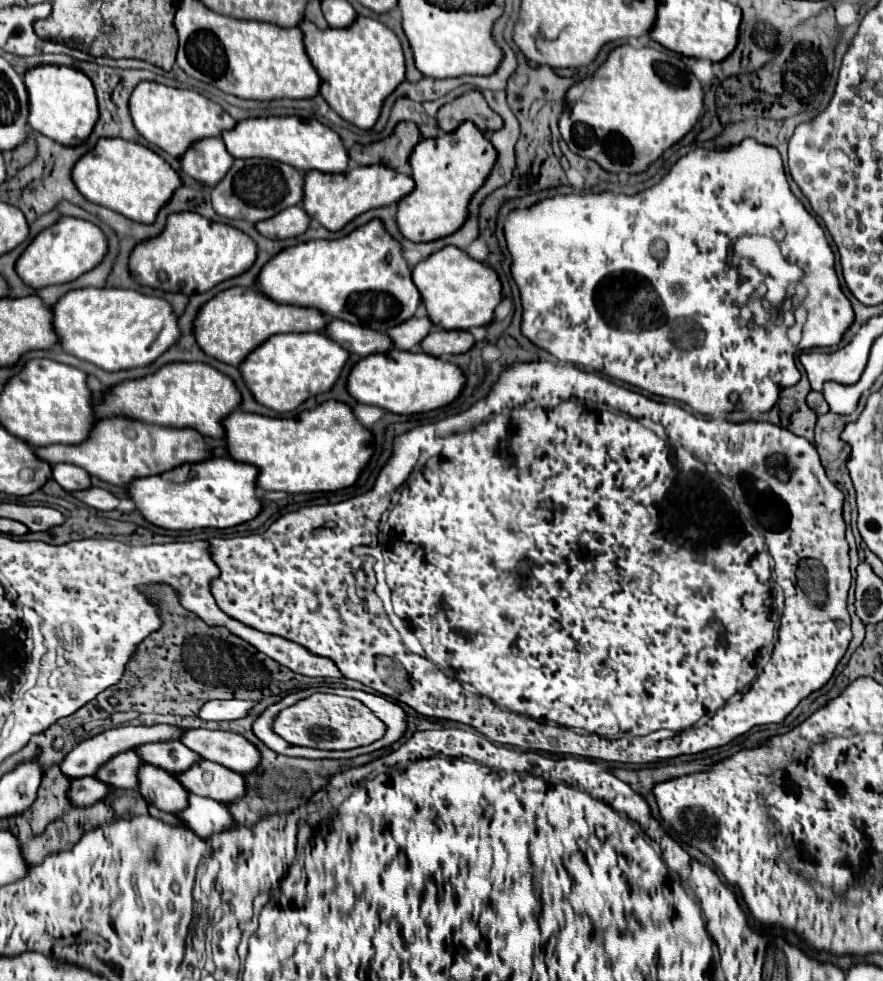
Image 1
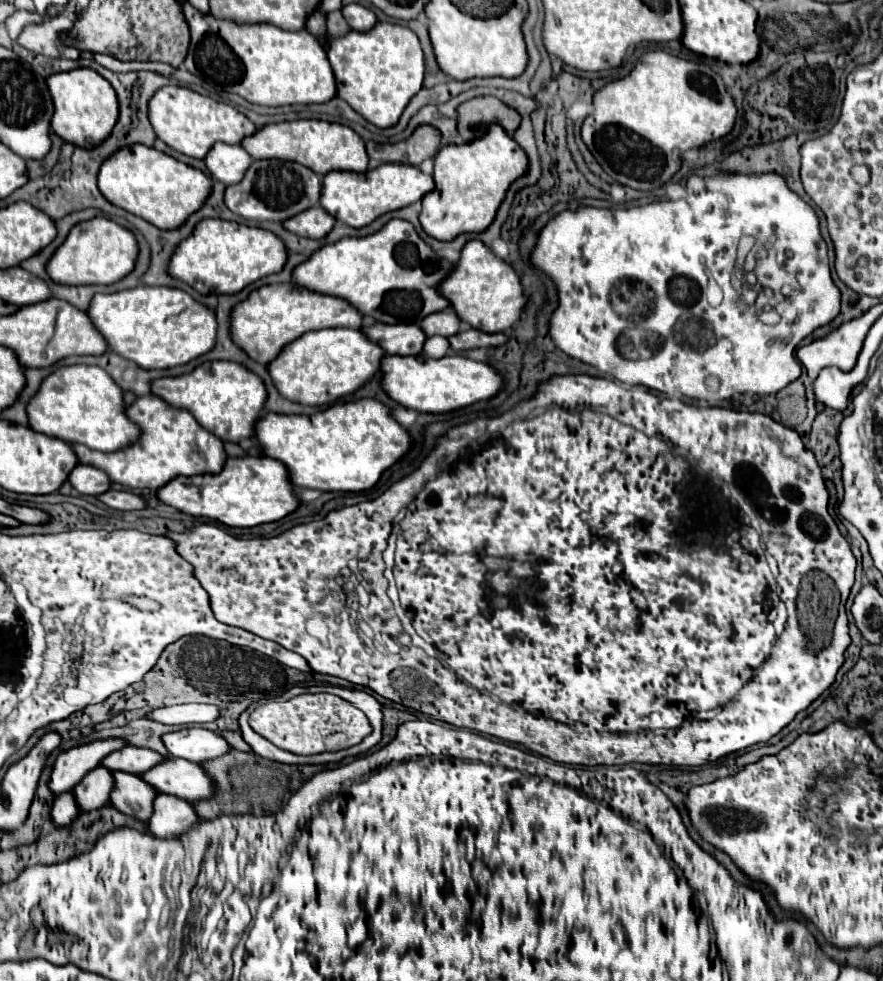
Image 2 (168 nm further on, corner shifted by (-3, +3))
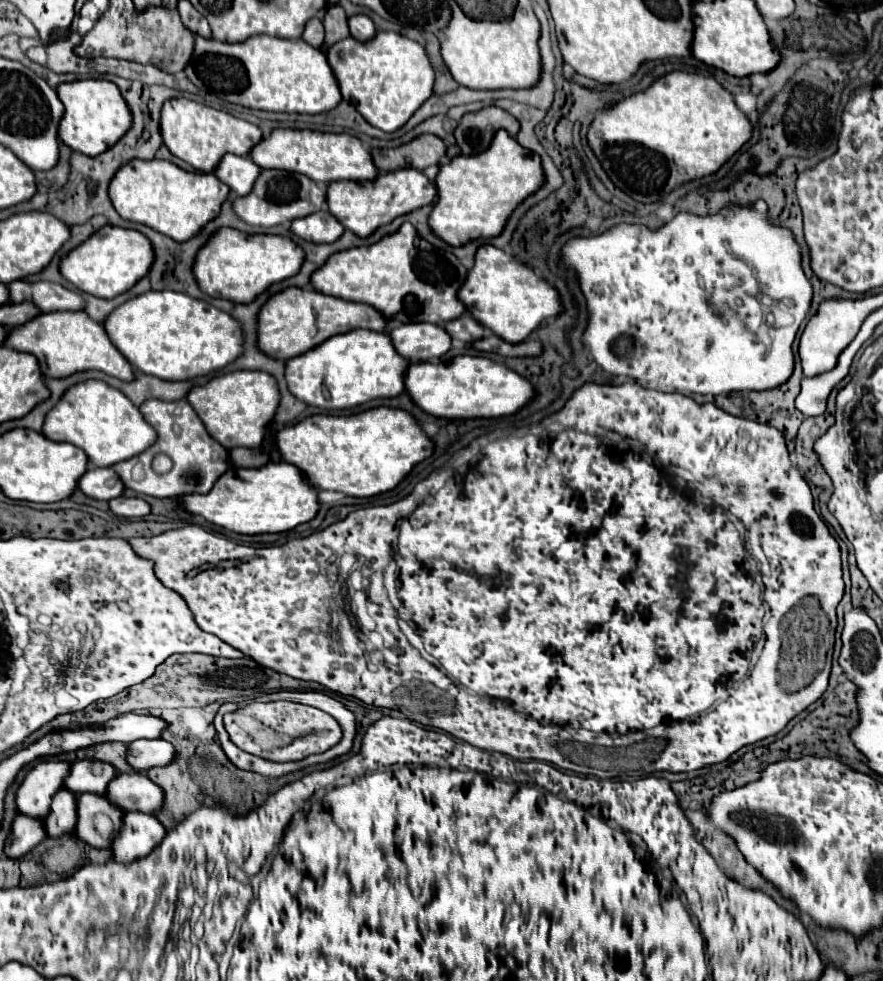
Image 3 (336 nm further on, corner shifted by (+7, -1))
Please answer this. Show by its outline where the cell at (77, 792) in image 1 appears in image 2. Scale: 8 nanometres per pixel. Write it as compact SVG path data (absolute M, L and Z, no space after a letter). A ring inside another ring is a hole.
M66 792L66 794L60 794L54 798L54 804L52 804L52 822L56 828L64 828L64 826L70 826L76 818L78 818L78 806L76 806L76 800L72 796L72 792Z

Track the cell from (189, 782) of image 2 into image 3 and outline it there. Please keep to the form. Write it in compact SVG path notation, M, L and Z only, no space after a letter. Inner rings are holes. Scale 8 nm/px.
M140 772L118 774L110 782L106 794L110 794L110 800L118 802L126 812L142 810L154 814L164 804L164 790Z

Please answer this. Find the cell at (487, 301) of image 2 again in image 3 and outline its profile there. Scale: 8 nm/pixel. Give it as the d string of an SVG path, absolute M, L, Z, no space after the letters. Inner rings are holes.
M490 244L476 250L474 266L456 296L476 322L506 342L522 342L542 320L552 318L562 310L554 286L538 278L528 266L512 260L512 256Z

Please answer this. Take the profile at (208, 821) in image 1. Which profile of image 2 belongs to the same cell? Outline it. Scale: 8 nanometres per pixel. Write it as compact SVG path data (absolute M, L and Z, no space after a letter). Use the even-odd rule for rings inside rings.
M160 794L154 802L154 814L148 820L148 832L158 838L178 838L192 828L200 818L190 802Z

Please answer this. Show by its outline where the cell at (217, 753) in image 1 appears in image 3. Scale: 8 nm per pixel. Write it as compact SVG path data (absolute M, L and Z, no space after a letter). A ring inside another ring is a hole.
M136 740L128 744L128 762L134 766L134 770L144 772L154 766L166 766L176 758L176 748L164 740Z

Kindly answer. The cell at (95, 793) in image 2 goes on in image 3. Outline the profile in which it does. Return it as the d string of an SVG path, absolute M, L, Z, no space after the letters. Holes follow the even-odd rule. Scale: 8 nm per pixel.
M62 788L52 798L52 810L46 816L46 832L48 836L62 836L66 832L72 832L78 822L78 796Z

